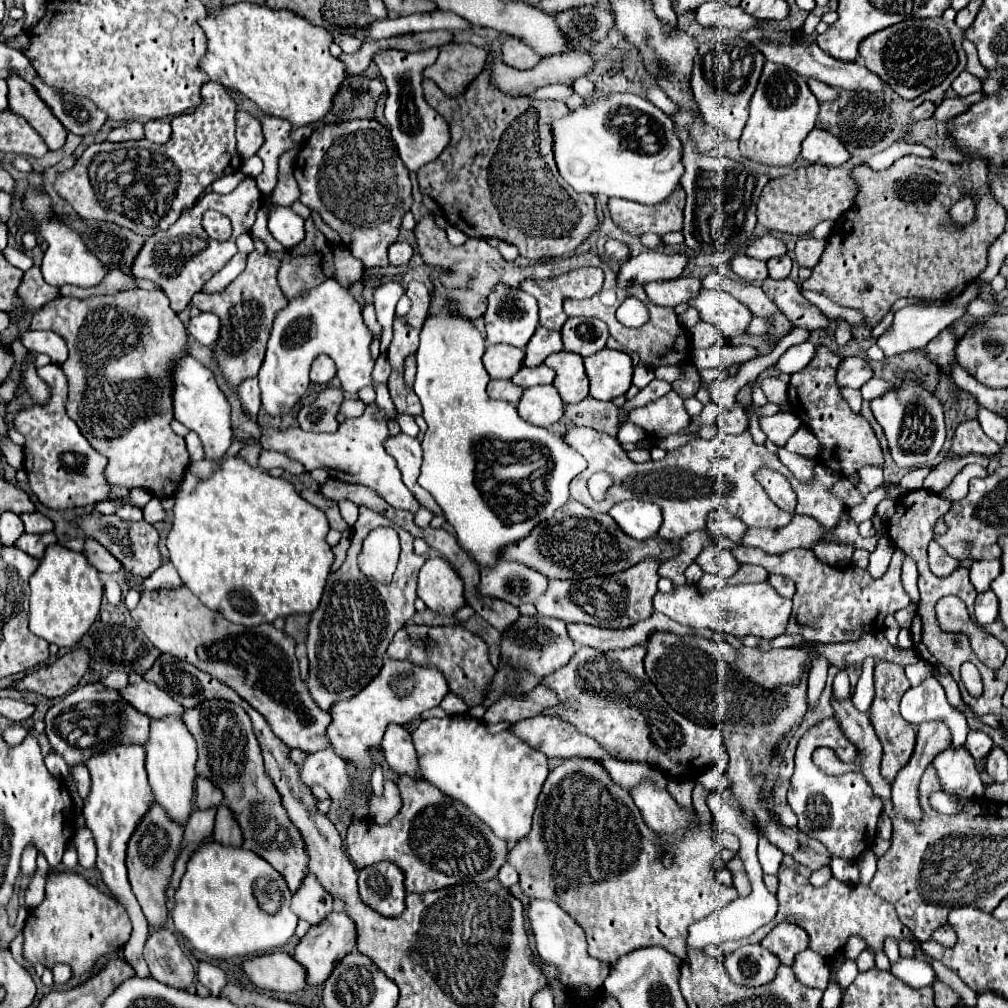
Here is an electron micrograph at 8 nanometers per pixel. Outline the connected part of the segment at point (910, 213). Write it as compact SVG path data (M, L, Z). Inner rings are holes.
M903 156L887 170L873 170L867 164L851 168L851 176L859 190L853 206L835 222L819 264L813 268L803 290L813 290L839 306L861 310L865 328L875 328L899 298L927 298L953 300L957 298L985 268L989 260L989 246L1005 232L1007 212L993 200L987 188L989 166L983 160L963 164L941 162L937 158ZM963 196L973 198L975 218L971 224L955 224L949 210Z

